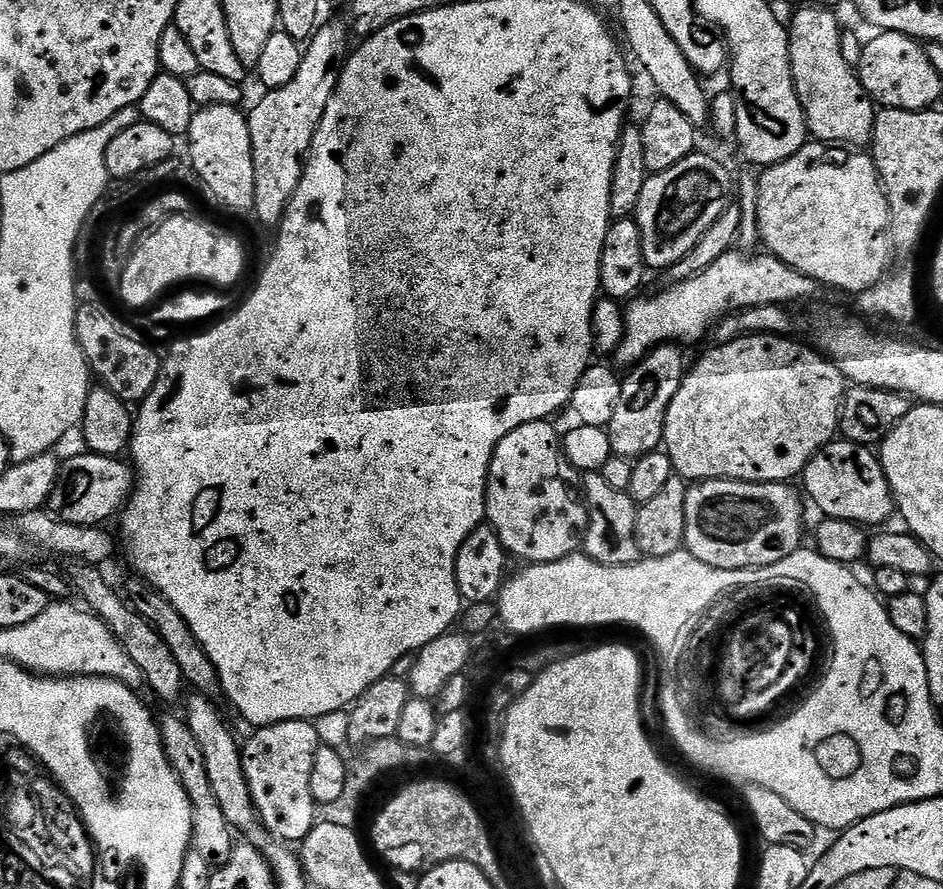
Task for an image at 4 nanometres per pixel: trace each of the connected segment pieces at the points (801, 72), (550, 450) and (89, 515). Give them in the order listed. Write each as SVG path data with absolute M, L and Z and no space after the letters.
M819 6L800 8L793 14L792 24L790 20L787 30L794 86L813 141L833 146L868 146L872 143L872 131L876 125L878 108L862 86L857 69L846 62L842 50L844 32L842 27L840 28L840 20L836 14L833 9Z
M548 420L530 422L510 430L492 455L486 486L486 520L498 534L505 553L517 556L525 565L558 562L581 551L588 529L588 506L582 491L582 476L564 452L561 433Z
M87 450L81 452L81 456L72 456L61 463L47 507L53 516L74 526L104 526L112 515L115 517L128 503L134 487L134 469L131 463L124 461L123 464L123 459L115 456L99 456L97 452Z

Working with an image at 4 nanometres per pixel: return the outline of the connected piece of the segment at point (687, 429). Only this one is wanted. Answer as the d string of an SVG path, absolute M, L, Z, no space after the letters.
M761 334L758 336L743 336L734 342L716 344L684 373L684 381L678 386L678 394L674 394L674 402L666 410L664 423L663 451L667 452L670 462L676 468L676 475L684 477L689 482L702 480L745 480L747 484L778 484L792 482L803 473L804 468L818 454L837 439L840 432L840 412L844 409L844 393L846 381L840 368L833 360L829 360L823 351L815 347L807 348L804 344L795 344L795 339Z

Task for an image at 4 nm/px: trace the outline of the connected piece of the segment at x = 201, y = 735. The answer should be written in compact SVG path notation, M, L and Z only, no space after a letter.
M192 694L187 697L187 700L188 713L186 713L186 719L190 730L194 730L194 738L198 738L198 746L202 749L202 755L206 761L206 771L210 773L210 786L218 798L218 806L222 806L222 814L226 814L226 822L230 822L237 833L243 834L245 832L248 835L245 837L256 838L252 836L261 835L262 825L257 817L254 802L250 798L250 786L246 782L246 774L244 773L241 741L239 739L236 741L235 734L224 725L223 714L212 705L215 703L209 697Z

